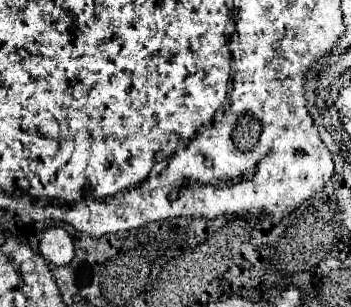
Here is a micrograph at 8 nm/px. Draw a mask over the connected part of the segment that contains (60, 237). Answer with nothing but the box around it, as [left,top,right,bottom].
[40,228,74,266]

